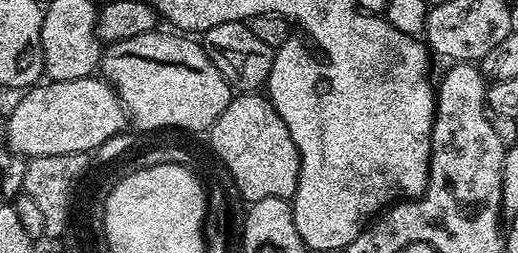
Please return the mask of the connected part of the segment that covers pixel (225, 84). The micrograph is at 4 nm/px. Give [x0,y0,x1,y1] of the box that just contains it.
[99,32,231,131]

